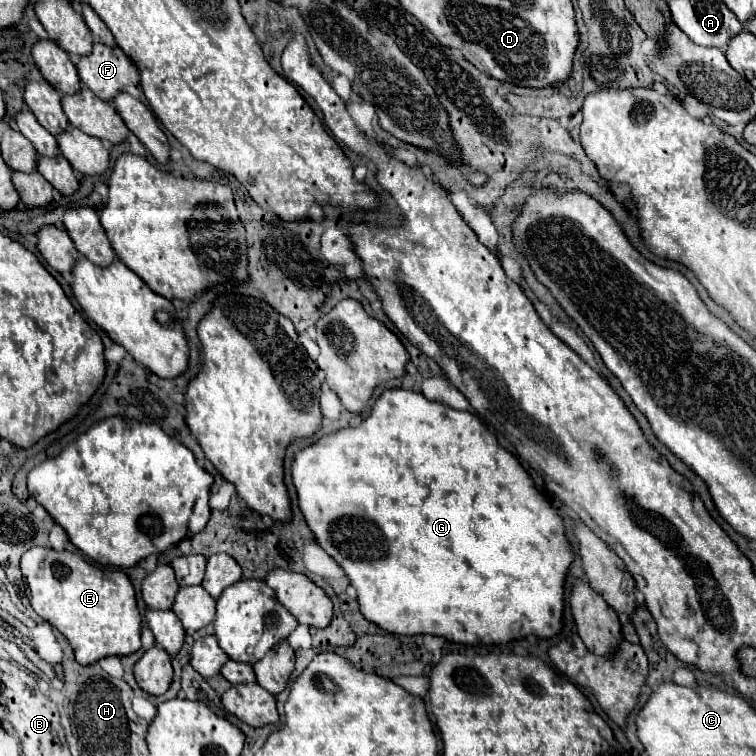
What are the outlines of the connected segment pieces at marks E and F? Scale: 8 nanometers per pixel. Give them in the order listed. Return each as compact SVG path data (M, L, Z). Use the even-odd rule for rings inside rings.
M32 548L22 556L22 576L28 586L28 598L36 614L46 620L50 626L60 630L70 646L74 648L76 660L80 664L94 664L100 658L106 656L128 656L132 652L140 650L140 628L142 628L142 616L136 606L136 596L132 582L122 570L100 570L92 564L88 564L80 554L74 552L58 552L50 548Z
M94 42L90 56L80 58L78 74L82 84L104 102L112 102L126 86L138 86L140 72L136 64L120 50Z

